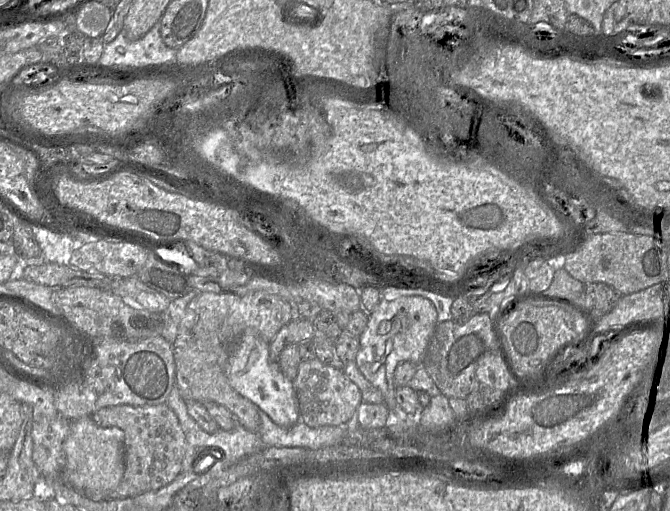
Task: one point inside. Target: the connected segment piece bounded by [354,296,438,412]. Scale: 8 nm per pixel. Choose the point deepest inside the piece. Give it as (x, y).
(400, 330)

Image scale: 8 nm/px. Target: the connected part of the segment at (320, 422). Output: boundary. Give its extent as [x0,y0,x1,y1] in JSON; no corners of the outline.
[293,358,362,427]

